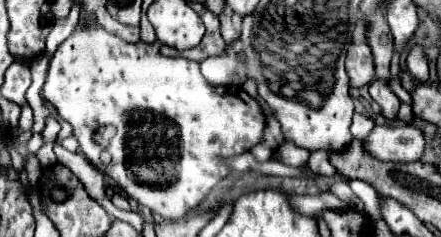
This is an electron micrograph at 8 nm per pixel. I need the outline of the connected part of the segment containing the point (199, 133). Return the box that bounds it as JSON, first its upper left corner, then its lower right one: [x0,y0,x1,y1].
[41,24,267,220]

